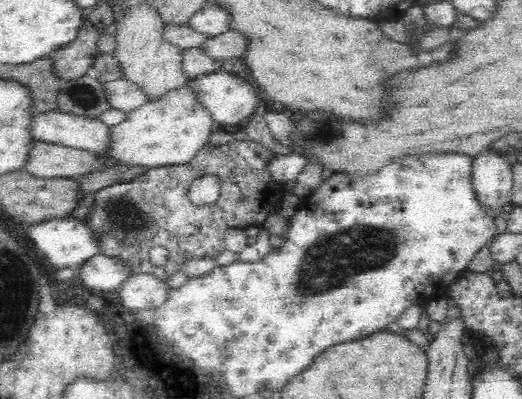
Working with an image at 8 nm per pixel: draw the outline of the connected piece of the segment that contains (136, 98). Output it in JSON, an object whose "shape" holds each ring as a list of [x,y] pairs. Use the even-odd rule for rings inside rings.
{"shape":[[[124,77],[105,83],[105,92],[111,108],[126,114],[150,101],[141,86]]]}

